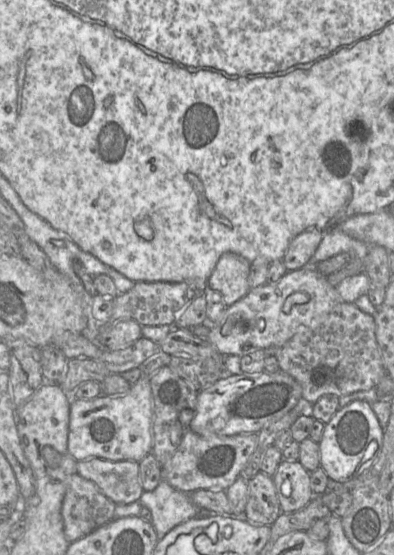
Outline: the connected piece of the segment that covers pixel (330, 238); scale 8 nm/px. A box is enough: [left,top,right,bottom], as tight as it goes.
[308,228,371,266]

